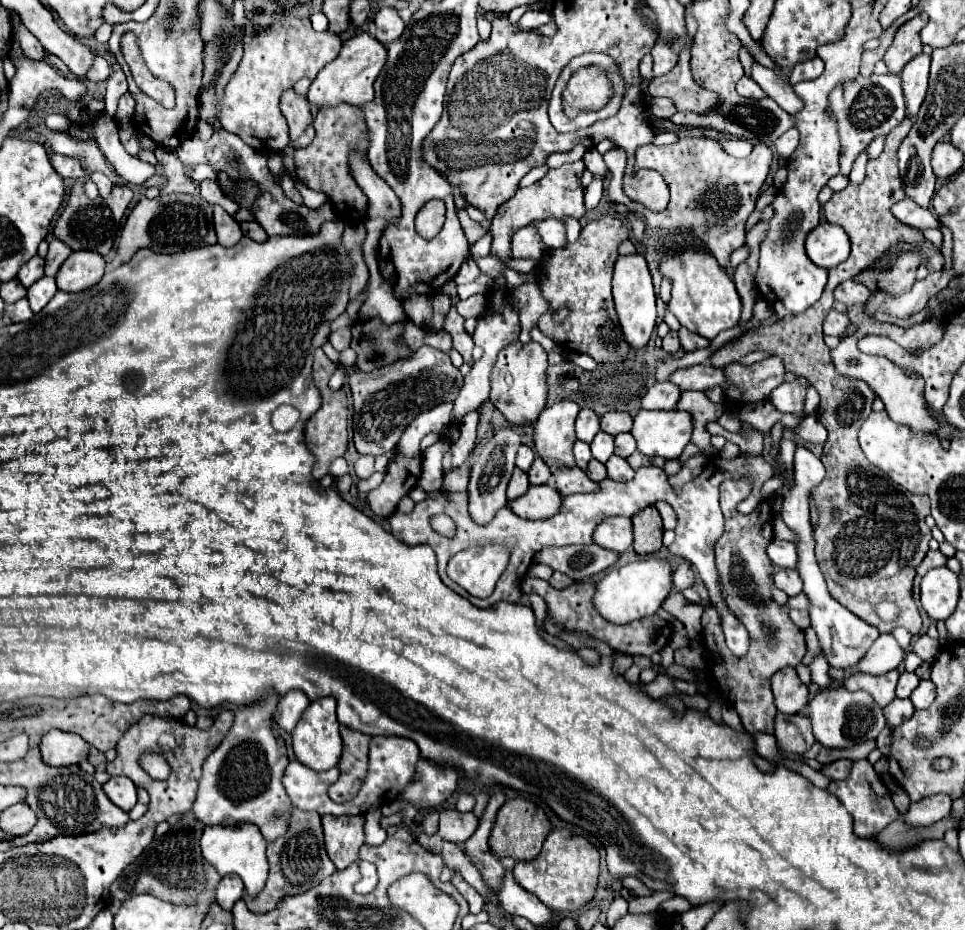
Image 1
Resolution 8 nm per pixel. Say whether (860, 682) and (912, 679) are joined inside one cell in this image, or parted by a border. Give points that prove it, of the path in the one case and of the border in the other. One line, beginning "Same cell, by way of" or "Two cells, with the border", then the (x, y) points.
Two cells, with the border (896, 697), (896, 687), (899, 681), (899, 676), (901, 674)

